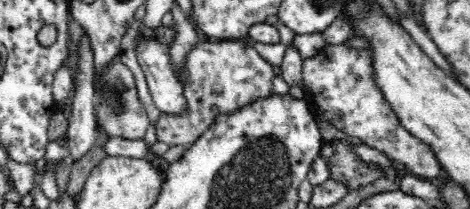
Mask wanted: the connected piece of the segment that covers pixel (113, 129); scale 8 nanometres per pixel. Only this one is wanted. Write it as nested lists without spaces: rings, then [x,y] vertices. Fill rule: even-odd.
[[[115,56],[99,74],[101,88],[96,90],[94,97],[96,127],[103,129],[108,137],[121,137],[129,140],[143,139],[150,126],[149,116],[137,95],[135,77],[131,70]]]

